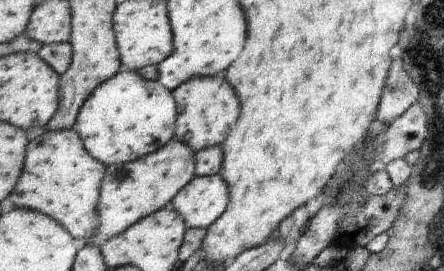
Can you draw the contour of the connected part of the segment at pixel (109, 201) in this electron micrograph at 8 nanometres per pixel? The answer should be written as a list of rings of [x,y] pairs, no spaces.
[[[176,138],[161,150],[127,164],[107,167],[99,201],[99,226],[85,245],[100,247],[103,242],[123,234],[133,224],[171,205],[172,200],[191,182],[196,174],[196,151]]]

